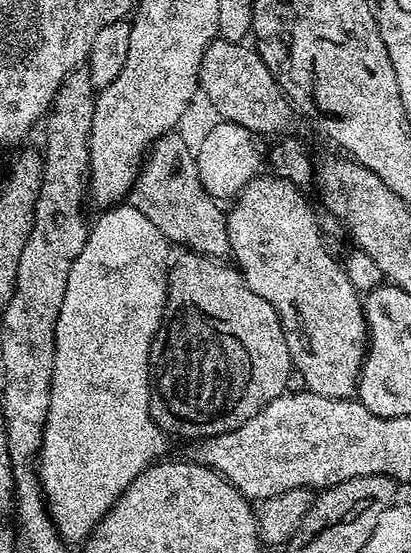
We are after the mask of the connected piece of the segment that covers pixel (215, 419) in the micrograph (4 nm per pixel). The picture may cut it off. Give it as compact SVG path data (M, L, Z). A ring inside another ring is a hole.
M182 252L173 259L170 274L166 277L166 307L162 313L162 323L152 340L150 349L150 364L152 367L152 381L150 383L150 414L156 420L156 424L167 435L179 434L182 438L215 438L218 434L227 434L240 424L252 420L256 412L263 410L269 402L276 400L280 395L287 393L292 378L292 367L290 365L290 353L288 352L288 340L284 340L284 328L280 324L280 316L264 296L256 296L252 288L242 279L241 274L229 261L210 258L207 254L196 254L193 252Z

